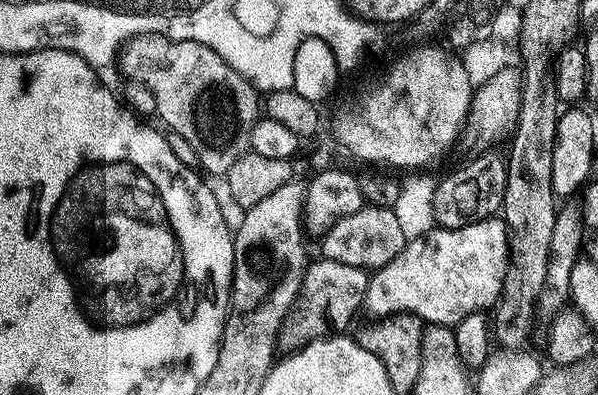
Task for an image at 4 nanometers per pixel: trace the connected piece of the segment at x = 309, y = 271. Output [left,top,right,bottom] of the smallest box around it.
[280,258,367,350]

